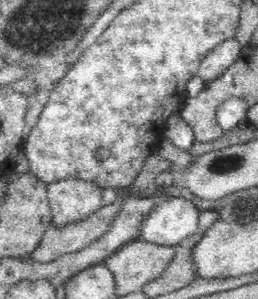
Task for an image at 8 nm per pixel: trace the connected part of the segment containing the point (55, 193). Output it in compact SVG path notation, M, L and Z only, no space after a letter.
M58 180L48 185L52 225L80 222L103 207L103 188L85 180Z

